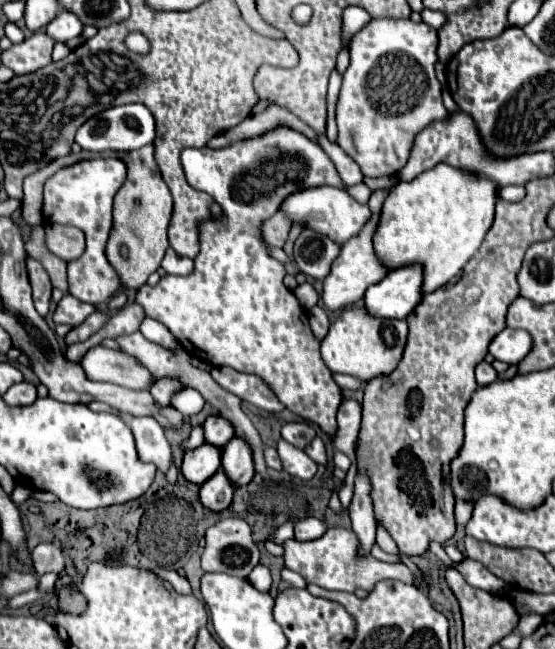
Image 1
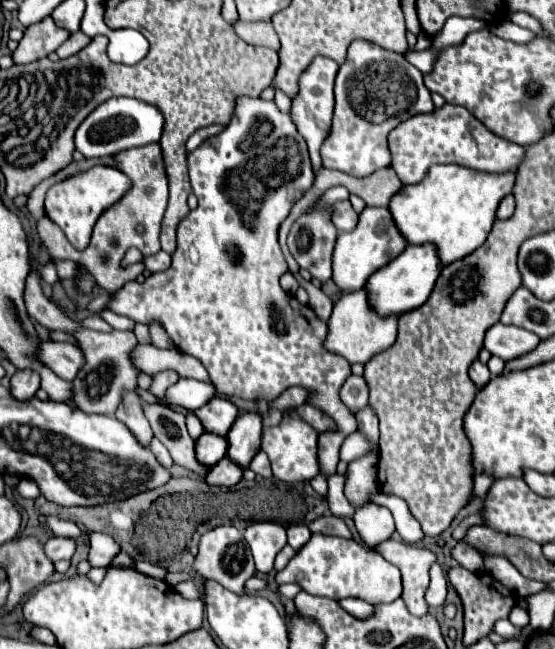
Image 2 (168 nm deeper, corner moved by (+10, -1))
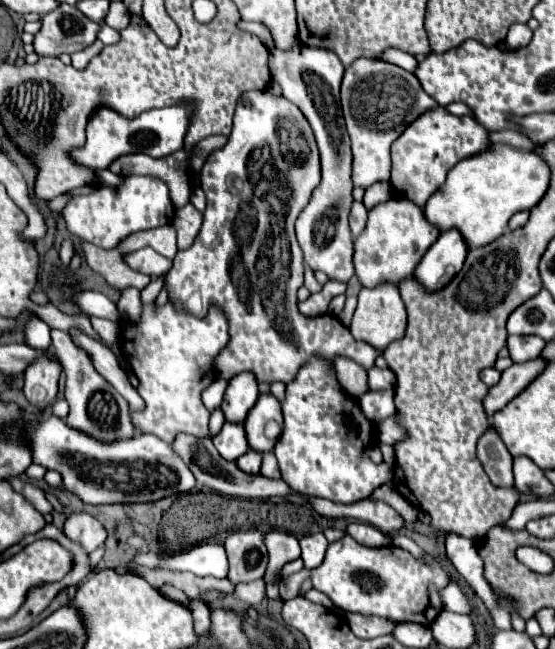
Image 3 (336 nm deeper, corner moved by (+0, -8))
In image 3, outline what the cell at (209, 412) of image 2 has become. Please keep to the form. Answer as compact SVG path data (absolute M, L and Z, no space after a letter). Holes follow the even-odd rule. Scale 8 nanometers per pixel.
M244 372L236 374L230 378L224 400L222 400L222 410L226 414L228 422L244 422L246 414L254 406L258 398L258 382L254 374Z

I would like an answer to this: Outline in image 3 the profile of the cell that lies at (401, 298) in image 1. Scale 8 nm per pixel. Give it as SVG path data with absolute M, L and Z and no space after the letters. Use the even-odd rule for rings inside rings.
M446 230L438 236L438 240L428 248L422 256L420 264L414 270L414 278L418 278L428 290L438 290L438 286L446 286L454 274L462 268L468 254L468 246L458 230Z

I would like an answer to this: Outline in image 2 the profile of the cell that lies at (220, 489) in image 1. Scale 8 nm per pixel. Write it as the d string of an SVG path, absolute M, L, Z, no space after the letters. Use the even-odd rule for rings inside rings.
M224 457L220 463L216 463L208 471L204 481L214 487L232 487L240 481L240 477L242 477L242 467L236 467L236 463L232 463L230 459Z

